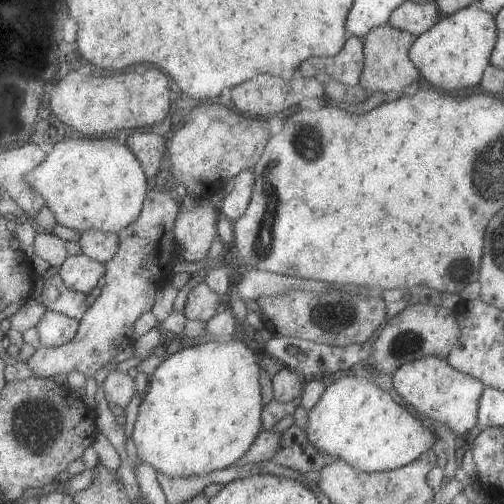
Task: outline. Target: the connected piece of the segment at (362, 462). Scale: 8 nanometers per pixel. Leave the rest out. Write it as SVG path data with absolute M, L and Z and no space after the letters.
M362 374L338 375L307 415L305 435L310 445L367 473L402 468L432 449L435 442L423 422Z

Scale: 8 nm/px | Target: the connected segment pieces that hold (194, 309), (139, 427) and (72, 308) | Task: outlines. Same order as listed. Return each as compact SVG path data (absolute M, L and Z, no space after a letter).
M203 282L190 290L183 314L186 319L208 322L220 312L224 298Z
M231 337L205 340L165 358L148 380L131 435L141 462L171 477L192 477L225 469L241 460L263 428L261 367L255 355L246 344Z
M60 272L45 282L42 298L50 309L78 320L82 320L90 308L86 304L86 295L72 290Z

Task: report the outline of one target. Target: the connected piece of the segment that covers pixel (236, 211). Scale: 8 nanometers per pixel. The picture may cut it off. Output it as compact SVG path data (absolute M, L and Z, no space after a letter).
M248 173L240 174L235 177L235 186L231 193L227 193L218 211L222 216L227 217L232 223L238 220L250 204L253 182Z

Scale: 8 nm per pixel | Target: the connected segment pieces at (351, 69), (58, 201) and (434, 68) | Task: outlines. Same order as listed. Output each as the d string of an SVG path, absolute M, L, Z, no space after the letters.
M348 35L340 52L334 56L310 57L304 60L298 75L306 79L328 75L342 84L353 87L359 84L364 63L363 39Z
M89 137L82 140L68 140L50 148L49 157L37 169L27 174L27 181L39 190L47 200L47 206L56 213L58 222L64 227L80 232L97 230L119 233L135 222L143 212L144 196L148 192L147 173L135 153L115 139Z
M472 4L440 19L424 34L417 36L410 47L409 57L421 72L423 84L443 92L452 92L480 84L484 69L491 64L496 41L495 15L482 10L478 4Z

